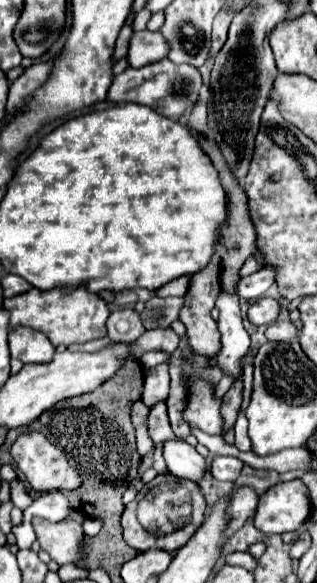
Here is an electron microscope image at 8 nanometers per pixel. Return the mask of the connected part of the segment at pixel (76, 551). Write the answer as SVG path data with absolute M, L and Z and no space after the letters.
M34 518L32 526L40 546L60 566L68 564L68 562L78 564L80 560L84 560L84 554L82 554L82 542L84 542L82 524L78 524L74 520L51 523L44 518Z

